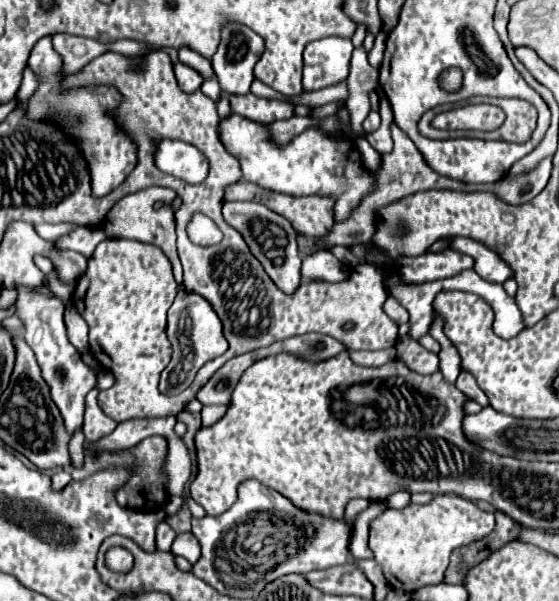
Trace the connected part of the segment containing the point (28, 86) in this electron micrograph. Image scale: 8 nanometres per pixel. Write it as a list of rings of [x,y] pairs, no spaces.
[[[26,68],[26,72],[24,72],[24,80],[22,80],[22,86],[20,86],[20,90],[18,90],[18,100],[20,102],[28,102],[28,96],[32,96],[36,90],[38,90],[38,86],[40,86],[40,80],[34,76],[34,72],[30,70],[30,68]]]

